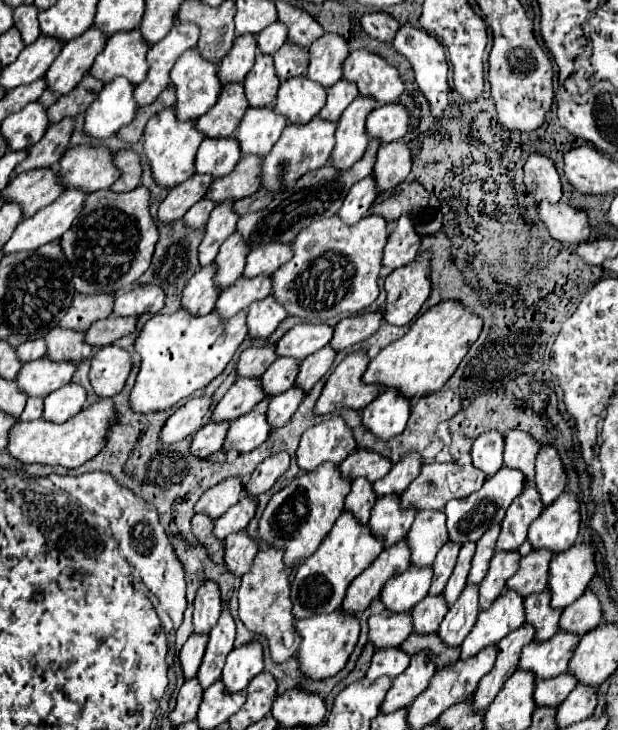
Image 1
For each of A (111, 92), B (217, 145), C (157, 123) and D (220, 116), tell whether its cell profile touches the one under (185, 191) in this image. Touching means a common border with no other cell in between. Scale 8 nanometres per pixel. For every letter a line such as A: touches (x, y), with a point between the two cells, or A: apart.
A: apart
B: touches (204, 174)
C: touches (181, 183)
D: apart

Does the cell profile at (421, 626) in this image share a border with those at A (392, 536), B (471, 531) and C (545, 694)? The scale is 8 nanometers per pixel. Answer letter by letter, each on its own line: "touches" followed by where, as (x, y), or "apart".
A: apart
B: apart
C: apart

